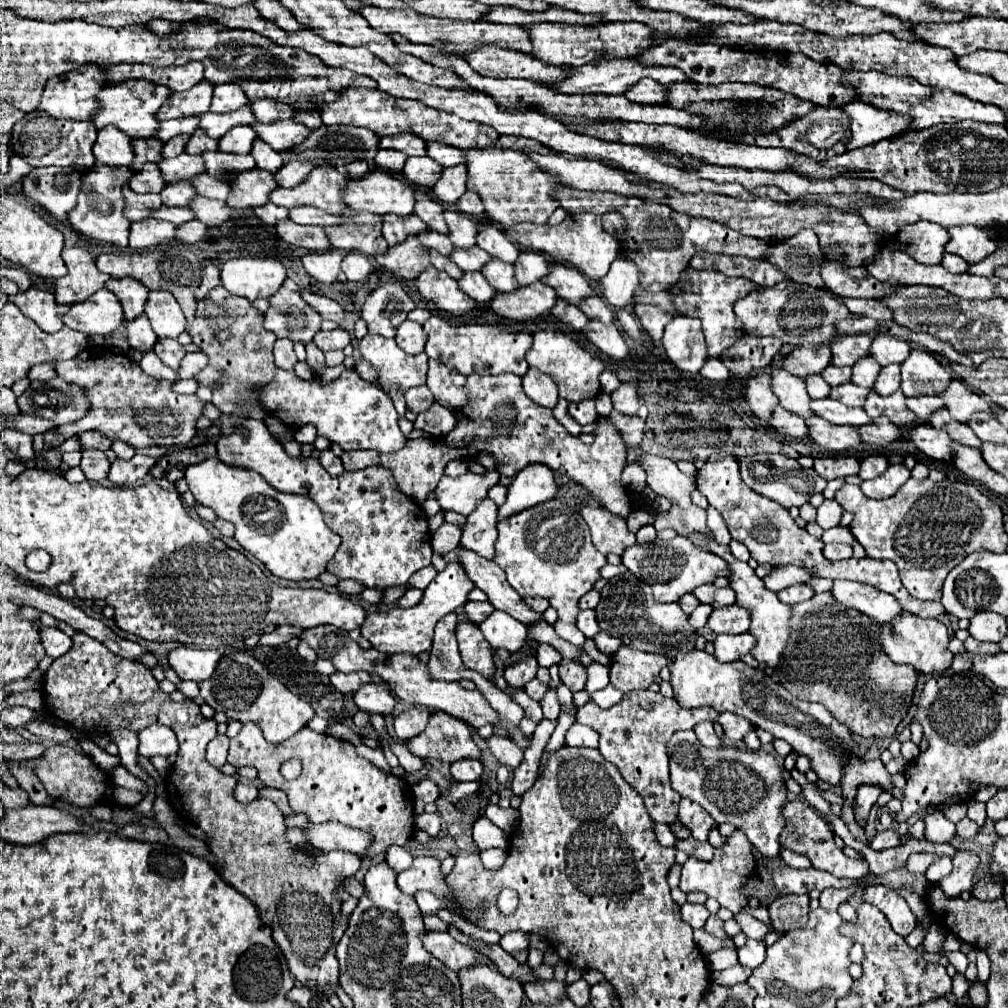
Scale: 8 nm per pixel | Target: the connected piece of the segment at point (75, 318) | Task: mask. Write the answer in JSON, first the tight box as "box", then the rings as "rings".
{"box":[63,288,125,334],"rings":[[[103,288],[85,302],[73,304],[63,322],[83,334],[111,334],[125,322],[125,316],[117,296]]]}

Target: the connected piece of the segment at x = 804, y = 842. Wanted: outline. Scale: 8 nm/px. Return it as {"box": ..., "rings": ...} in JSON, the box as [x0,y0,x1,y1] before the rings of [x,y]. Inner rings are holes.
{"box":[781,802,869,878],"rings":[[[789,802],[789,806],[785,806],[785,820],[787,826],[785,826],[785,834],[781,834],[781,846],[807,856],[815,868],[825,870],[839,878],[861,878],[869,874],[869,864],[865,860],[849,858],[835,846],[829,824],[807,802]]]}

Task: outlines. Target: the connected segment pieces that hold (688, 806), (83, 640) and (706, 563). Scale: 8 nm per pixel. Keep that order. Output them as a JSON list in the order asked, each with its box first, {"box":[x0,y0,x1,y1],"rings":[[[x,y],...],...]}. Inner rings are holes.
[{"box":[679,798,717,842],"rings":[[[681,798],[679,802],[679,820],[691,830],[693,838],[701,842],[705,842],[711,828],[717,826],[717,822],[713,822],[713,818],[709,818],[709,814],[705,814],[705,810],[701,810],[701,806],[689,798]]]},{"box":[43,632,361,996],"rings":[[[75,632],[75,636],[73,636],[73,646],[71,646],[71,650],[67,652],[67,654],[63,654],[63,656],[59,656],[59,658],[55,658],[53,660],[53,664],[49,666],[49,670],[45,672],[45,680],[43,680],[43,696],[45,696],[45,712],[49,714],[49,716],[57,716],[59,720],[63,720],[63,722],[67,722],[67,724],[71,724],[71,726],[75,726],[75,728],[81,728],[81,730],[85,730],[85,734],[87,736],[99,736],[99,734],[109,734],[113,728],[119,728],[119,726],[125,726],[125,728],[131,728],[131,730],[135,730],[135,732],[139,732],[139,730],[143,730],[143,728],[147,728],[149,724],[165,724],[165,726],[169,726],[175,734],[177,734],[177,740],[179,740],[179,752],[177,752],[177,762],[173,764],[173,772],[169,772],[169,776],[165,778],[165,790],[167,790],[167,802],[171,804],[171,808],[183,818],[183,820],[187,820],[187,822],[191,822],[191,824],[195,824],[195,826],[199,826],[205,834],[207,834],[207,848],[209,848],[209,852],[215,856],[215,862],[217,862],[217,872],[221,874],[221,878],[227,882],[227,884],[231,884],[233,888],[237,888],[241,894],[245,894],[249,900],[253,900],[253,904],[259,908],[259,912],[261,912],[261,918],[263,918],[263,922],[265,924],[269,924],[271,926],[271,930],[273,930],[273,940],[279,944],[279,948],[283,950],[283,954],[285,954],[285,958],[287,958],[287,964],[289,964],[289,970],[291,970],[291,974],[295,976],[295,980],[297,982],[301,982],[303,986],[311,986],[311,988],[315,988],[315,990],[319,990],[319,992],[323,992],[325,996],[333,996],[335,994],[335,990],[337,990],[337,984],[339,984],[339,966],[337,966],[337,958],[335,958],[335,946],[337,946],[337,942],[341,940],[341,936],[343,936],[343,932],[347,930],[347,926],[349,926],[349,916],[345,916],[343,912],[341,912],[341,900],[337,898],[337,890],[343,886],[343,882],[347,880],[347,878],[351,878],[357,870],[359,870],[359,866],[361,866],[361,860],[355,856],[355,854],[349,854],[349,852],[341,852],[341,850],[331,850],[331,852],[325,852],[325,856],[313,856],[313,854],[309,854],[309,852],[303,852],[303,850],[295,850],[287,840],[285,840],[285,830],[287,830],[287,826],[285,826],[285,822],[283,822],[283,814],[277,810],[277,806],[271,802],[271,800],[267,800],[267,798],[257,798],[257,800],[253,800],[251,804],[241,804],[241,802],[237,802],[235,800],[235,796],[233,796],[233,790],[235,790],[235,778],[233,776],[225,776],[221,770],[217,770],[215,766],[209,766],[209,762],[207,762],[207,758],[205,758],[205,748],[207,748],[207,742],[209,740],[213,740],[215,736],[217,736],[217,722],[215,720],[205,720],[203,716],[201,716],[201,712],[199,712],[199,706],[193,702],[193,700],[185,700],[185,702],[173,702],[171,700],[171,696],[167,694],[167,692],[163,692],[161,688],[159,688],[159,682],[153,678],[153,674],[151,674],[151,668],[147,668],[145,664],[141,664],[141,662],[131,662],[131,660],[125,660],[125,658],[121,658],[121,656],[115,656],[113,652],[109,652],[109,650],[105,650],[105,646],[101,646],[101,642],[97,642],[95,638],[89,638],[87,634],[81,634],[81,632]],[[97,680],[101,680],[103,684],[109,684],[109,686],[115,686],[115,692],[117,692],[117,698],[115,700],[111,700],[109,698],[109,702],[103,702],[103,704],[99,704],[103,698],[101,696],[111,696],[111,692],[105,692],[105,688],[103,686],[99,686],[97,690],[99,692],[95,692],[93,690],[93,686],[91,686],[91,682],[97,682]],[[99,704],[99,706],[97,706]],[[97,706],[97,714],[99,714],[99,718],[97,720],[91,720],[87,714],[89,714],[89,710],[93,710]],[[101,708],[101,710],[99,710]]]},{"box":[621,536,731,602],"rings":[[[675,536],[673,540],[661,540],[657,538],[651,544],[645,546],[631,546],[621,554],[621,562],[631,570],[641,582],[649,584],[653,588],[653,594],[659,602],[677,602],[683,594],[693,590],[695,586],[701,586],[705,582],[713,582],[717,576],[729,576],[731,570],[729,564],[705,550],[695,548],[685,536]]]}]

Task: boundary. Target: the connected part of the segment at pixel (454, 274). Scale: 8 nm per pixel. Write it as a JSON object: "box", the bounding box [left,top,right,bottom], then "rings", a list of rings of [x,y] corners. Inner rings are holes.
{"box":[431,250,463,280],"rings":[[[431,250],[431,262],[433,262],[433,266],[435,266],[437,270],[447,272],[447,274],[449,274],[451,278],[455,278],[455,280],[461,280],[463,272],[457,268],[457,264],[455,264],[451,258],[445,258],[445,256],[437,254],[435,250]]]}

